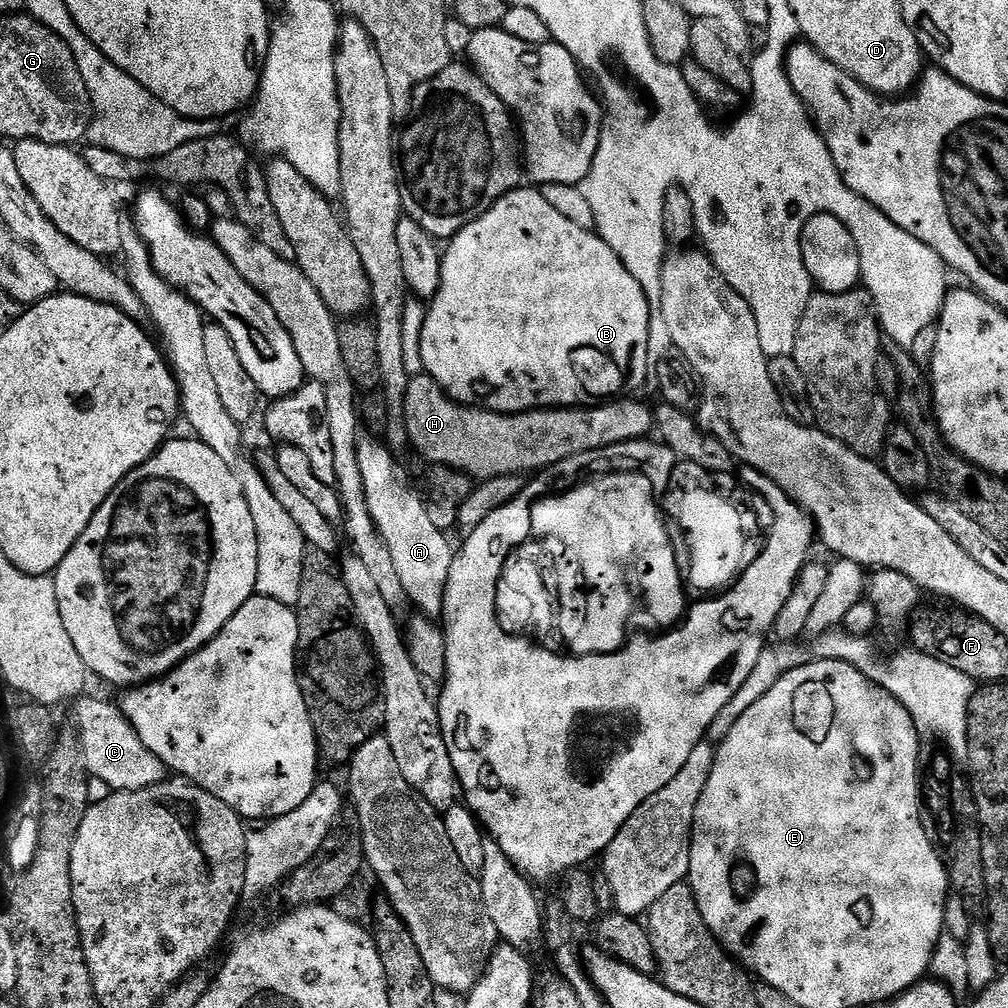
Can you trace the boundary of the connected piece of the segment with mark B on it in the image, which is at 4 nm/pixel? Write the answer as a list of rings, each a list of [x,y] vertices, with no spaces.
[[[521,186],[506,193],[486,214],[470,222],[457,236],[447,241],[440,262],[440,285],[431,296],[424,314],[422,326],[422,362],[424,371],[432,377],[443,392],[457,404],[482,408],[489,412],[515,414],[549,408],[574,408],[595,406],[601,402],[619,397],[620,392],[629,384],[640,388],[644,379],[649,379],[648,339],[650,338],[650,306],[642,286],[638,286],[634,274],[622,266],[622,258],[606,246],[606,242],[591,228],[577,226],[563,214],[558,214],[550,202],[546,202],[543,191],[532,186]]]

